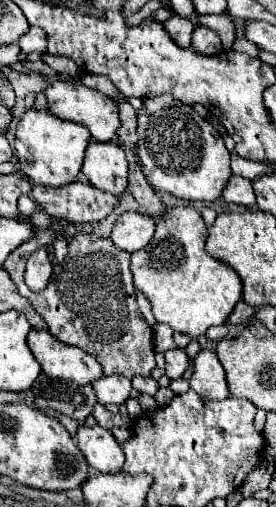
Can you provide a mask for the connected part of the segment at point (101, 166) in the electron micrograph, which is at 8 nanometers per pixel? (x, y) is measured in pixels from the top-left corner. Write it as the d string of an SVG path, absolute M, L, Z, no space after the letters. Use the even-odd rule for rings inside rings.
M89 143L81 173L91 185L111 195L127 189L127 159L115 143Z

